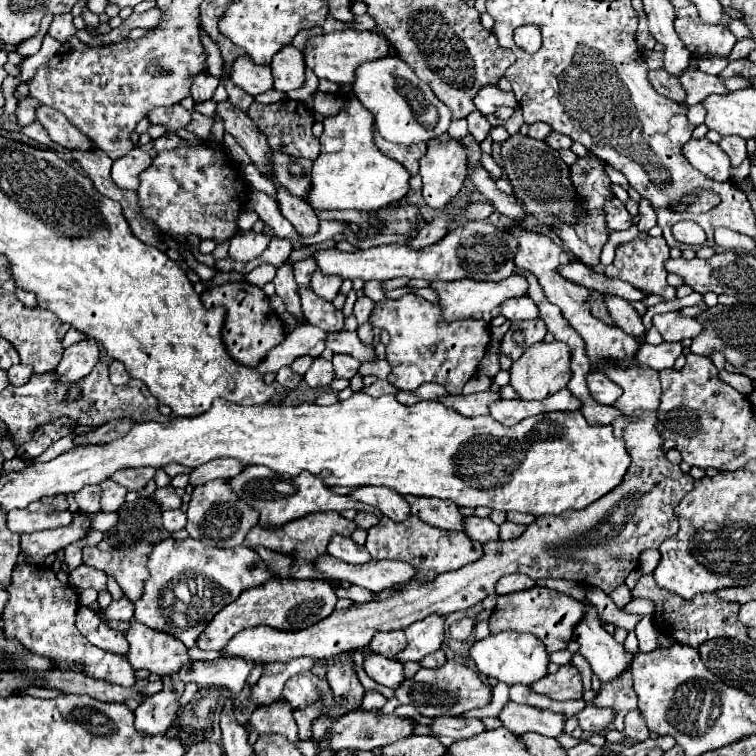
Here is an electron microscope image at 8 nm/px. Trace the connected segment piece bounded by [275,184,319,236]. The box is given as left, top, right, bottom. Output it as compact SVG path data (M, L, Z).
M275 184L275 188L277 188L277 204L281 214L295 226L295 230L301 236L313 236L319 230L319 220L315 216L315 210L309 208L305 200L293 196L281 184Z

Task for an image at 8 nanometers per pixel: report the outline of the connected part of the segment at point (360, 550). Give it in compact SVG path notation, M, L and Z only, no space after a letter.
M335 536L327 552L347 564L367 564L371 560L369 552L363 546L357 546L351 538L343 538L343 536Z

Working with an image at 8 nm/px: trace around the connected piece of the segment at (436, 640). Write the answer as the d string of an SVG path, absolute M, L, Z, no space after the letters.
M431 614L417 624L411 624L405 628L407 636L407 648L397 656L399 662L419 662L427 654L433 654L441 648L445 640L445 620L439 614Z

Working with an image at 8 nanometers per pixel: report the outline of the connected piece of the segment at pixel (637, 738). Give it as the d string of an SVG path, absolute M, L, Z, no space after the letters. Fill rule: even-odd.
M635 708L631 712L627 712L625 716L625 728L623 728L623 738L631 738L633 742L643 742L649 738L649 728L647 722L643 720L641 712Z

